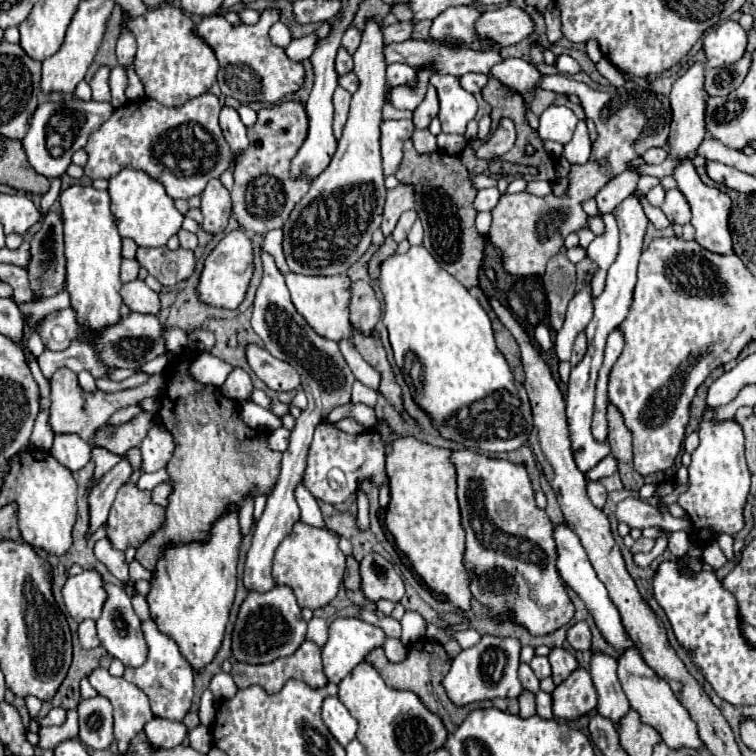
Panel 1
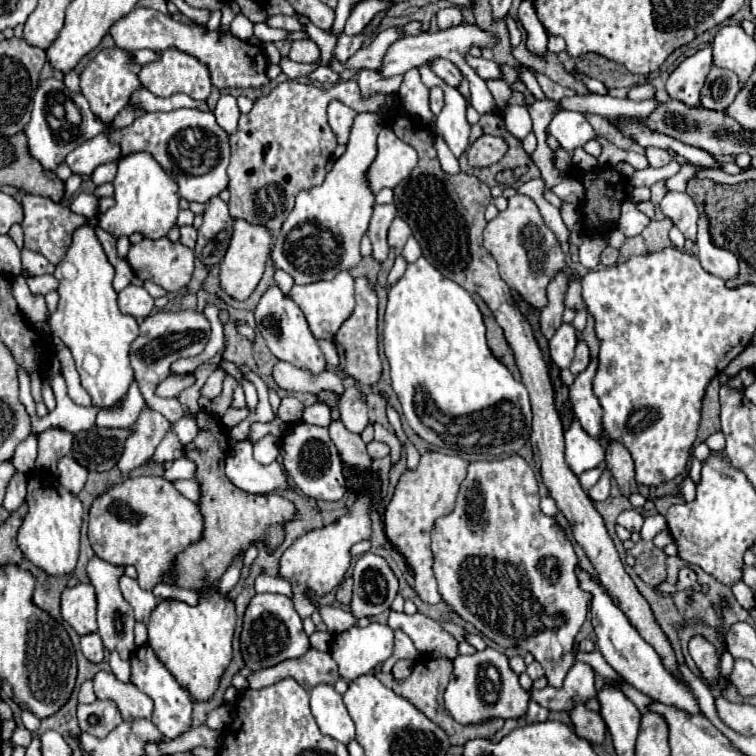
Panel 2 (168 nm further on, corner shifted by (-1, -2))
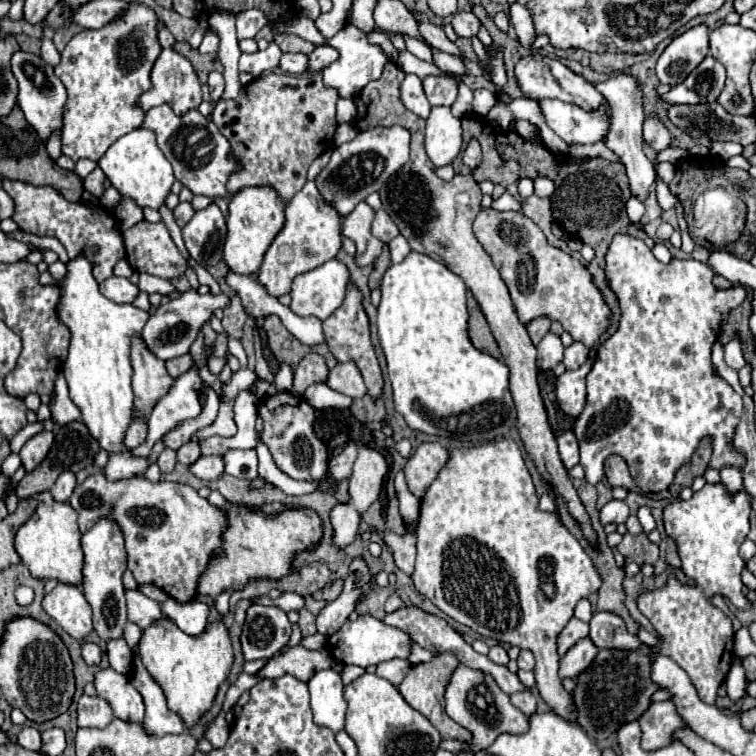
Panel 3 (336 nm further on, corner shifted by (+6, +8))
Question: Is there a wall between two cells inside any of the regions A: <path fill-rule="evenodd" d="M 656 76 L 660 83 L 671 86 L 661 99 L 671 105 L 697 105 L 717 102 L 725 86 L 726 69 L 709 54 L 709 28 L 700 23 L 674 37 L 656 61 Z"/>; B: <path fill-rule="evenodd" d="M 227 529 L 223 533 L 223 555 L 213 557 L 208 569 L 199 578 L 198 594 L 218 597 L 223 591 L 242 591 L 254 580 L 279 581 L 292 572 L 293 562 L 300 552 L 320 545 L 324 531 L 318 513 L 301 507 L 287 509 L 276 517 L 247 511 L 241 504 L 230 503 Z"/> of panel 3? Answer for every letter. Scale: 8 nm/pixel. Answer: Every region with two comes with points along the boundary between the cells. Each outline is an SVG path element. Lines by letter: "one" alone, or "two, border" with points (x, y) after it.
A: two, border (708, 53), (682, 80), (671, 86)
B: one

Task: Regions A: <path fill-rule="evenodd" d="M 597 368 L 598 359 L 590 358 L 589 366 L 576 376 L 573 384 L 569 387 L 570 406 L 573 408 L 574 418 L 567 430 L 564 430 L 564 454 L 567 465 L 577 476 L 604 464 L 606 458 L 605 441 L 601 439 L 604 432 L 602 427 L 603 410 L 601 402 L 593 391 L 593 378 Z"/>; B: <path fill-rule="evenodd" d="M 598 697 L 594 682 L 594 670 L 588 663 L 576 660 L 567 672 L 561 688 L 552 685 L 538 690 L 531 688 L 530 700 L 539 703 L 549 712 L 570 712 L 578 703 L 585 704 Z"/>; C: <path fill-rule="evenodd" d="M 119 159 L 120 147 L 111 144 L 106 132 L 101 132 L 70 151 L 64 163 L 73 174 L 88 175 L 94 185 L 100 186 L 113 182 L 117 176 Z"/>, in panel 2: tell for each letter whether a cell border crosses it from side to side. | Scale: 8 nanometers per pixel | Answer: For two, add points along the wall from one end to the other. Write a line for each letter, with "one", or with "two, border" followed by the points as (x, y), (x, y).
A: two, border (574, 418), (587, 433), (600, 438)
B: one
C: two, border (118, 159), (99, 164), (90, 173), (90, 176)

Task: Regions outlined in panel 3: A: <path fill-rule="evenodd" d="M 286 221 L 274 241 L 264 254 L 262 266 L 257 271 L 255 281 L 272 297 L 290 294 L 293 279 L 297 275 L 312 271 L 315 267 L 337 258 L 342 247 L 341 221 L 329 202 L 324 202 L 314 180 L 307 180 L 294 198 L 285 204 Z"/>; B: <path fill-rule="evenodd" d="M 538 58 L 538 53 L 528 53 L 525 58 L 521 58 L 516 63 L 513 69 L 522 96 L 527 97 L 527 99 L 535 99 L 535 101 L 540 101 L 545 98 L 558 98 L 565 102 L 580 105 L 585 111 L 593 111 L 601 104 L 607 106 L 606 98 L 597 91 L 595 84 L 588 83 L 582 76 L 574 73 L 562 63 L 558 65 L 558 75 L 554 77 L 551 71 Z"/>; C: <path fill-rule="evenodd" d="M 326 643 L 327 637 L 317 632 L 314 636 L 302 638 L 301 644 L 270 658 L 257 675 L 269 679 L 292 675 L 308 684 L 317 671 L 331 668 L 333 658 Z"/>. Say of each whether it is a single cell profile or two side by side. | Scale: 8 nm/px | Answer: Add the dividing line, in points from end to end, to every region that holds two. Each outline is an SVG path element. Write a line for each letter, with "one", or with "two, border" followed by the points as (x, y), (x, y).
A: one
B: one
C: two, border (301, 643), (311, 650), (326, 648)

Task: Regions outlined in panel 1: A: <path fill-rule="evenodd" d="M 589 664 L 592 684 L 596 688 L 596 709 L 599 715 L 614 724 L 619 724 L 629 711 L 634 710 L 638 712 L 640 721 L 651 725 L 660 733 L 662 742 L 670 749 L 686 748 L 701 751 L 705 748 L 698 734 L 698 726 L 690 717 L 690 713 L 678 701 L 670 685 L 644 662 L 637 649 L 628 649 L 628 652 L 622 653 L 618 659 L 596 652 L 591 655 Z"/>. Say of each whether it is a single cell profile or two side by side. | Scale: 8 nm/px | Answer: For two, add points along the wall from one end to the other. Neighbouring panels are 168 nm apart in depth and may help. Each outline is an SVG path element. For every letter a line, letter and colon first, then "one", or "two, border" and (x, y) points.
A: two, border (617, 659), (617, 679), (631, 709)

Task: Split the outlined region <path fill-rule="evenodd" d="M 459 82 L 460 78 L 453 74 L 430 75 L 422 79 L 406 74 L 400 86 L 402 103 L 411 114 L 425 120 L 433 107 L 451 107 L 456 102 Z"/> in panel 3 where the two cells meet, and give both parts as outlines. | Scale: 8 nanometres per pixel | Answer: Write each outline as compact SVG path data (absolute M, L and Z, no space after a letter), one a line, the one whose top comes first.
M406 74L400 86L400 93L402 103L411 111L411 114L416 114L418 118L424 120L429 117L433 107L428 102L423 83L418 75Z
M453 74L430 75L421 79L428 102L432 107L451 107L458 98L460 78Z

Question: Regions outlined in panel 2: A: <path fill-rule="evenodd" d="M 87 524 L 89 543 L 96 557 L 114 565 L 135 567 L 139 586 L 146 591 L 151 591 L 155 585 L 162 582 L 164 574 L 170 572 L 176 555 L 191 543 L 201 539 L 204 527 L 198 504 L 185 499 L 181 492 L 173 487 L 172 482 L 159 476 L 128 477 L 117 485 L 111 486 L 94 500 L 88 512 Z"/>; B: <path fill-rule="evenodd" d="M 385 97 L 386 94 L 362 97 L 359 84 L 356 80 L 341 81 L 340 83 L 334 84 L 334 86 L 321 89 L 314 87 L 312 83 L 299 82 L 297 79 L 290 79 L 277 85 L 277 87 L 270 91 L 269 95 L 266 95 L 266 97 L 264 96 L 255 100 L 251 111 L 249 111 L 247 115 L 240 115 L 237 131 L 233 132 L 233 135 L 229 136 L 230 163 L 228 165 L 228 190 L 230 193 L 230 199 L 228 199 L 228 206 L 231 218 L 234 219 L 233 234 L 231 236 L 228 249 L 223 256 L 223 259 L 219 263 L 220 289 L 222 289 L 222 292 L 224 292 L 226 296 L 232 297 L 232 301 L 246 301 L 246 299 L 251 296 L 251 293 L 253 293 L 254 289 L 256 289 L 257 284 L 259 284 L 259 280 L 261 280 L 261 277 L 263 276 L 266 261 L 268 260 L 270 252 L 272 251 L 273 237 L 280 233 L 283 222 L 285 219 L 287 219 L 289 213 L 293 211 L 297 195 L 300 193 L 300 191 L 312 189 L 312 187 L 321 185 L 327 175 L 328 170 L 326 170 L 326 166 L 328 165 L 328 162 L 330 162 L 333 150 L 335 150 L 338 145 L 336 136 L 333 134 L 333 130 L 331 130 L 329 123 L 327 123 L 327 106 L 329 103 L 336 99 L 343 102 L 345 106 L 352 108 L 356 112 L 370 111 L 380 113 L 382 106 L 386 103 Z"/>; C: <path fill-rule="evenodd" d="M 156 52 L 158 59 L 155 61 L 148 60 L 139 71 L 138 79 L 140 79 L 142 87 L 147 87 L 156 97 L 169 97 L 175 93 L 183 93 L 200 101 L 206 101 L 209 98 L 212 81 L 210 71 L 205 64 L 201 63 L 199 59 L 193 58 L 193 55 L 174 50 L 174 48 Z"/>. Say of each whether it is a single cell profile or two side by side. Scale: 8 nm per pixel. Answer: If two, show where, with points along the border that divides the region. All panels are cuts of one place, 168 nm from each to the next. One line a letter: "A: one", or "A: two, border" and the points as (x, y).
A: one
B: two, border (234, 220), (240, 218), (252, 224), (264, 226), (273, 236)
C: one

